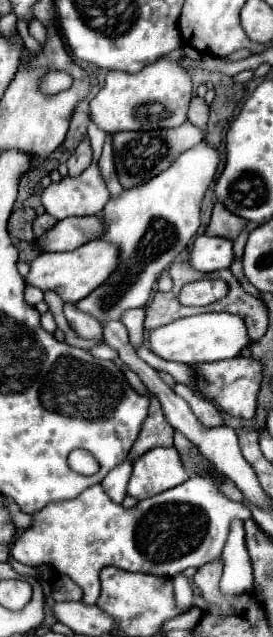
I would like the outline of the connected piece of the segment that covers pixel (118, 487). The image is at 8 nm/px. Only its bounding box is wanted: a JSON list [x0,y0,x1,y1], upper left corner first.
[101,457,133,503]

